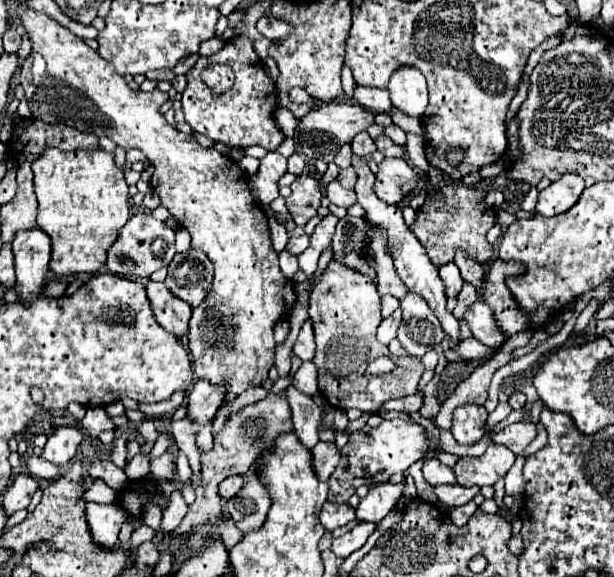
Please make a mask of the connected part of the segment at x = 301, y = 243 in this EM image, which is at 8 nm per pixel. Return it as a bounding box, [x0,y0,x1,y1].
[287,234,311,254]

